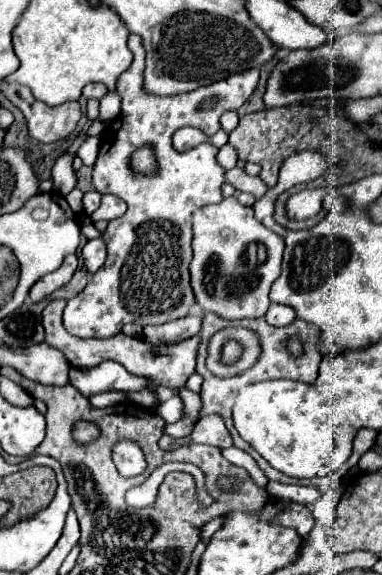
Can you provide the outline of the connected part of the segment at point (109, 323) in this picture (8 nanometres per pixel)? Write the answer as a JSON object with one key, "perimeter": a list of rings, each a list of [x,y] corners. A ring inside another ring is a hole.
{"perimeter":[[[129,35],[129,49],[133,51],[133,63],[127,71],[121,73],[117,81],[117,93],[121,95],[121,113],[115,117],[105,131],[101,133],[101,149],[99,157],[95,161],[93,171],[93,185],[99,193],[111,193],[127,203],[127,211],[123,217],[109,221],[107,231],[103,233],[103,239],[107,243],[107,261],[105,265],[91,277],[91,281],[85,285],[85,289],[67,301],[67,307],[63,311],[63,325],[71,335],[77,337],[97,337],[107,339],[121,331],[125,323],[137,323],[141,327],[147,325],[163,325],[181,317],[187,317],[191,313],[191,307],[195,305],[195,295],[191,287],[191,273],[189,263],[193,259],[193,229],[191,229],[191,217],[195,207],[203,207],[209,203],[223,201],[221,187],[225,185],[225,169],[217,161],[219,149],[211,143],[201,143],[193,147],[191,151],[175,151],[171,137],[179,127],[197,127],[203,133],[217,133],[219,131],[219,115],[227,109],[239,109],[249,95],[255,91],[259,81],[259,69],[247,69],[237,75],[231,75],[223,81],[217,81],[209,87],[195,89],[189,93],[179,93],[171,97],[153,97],[143,91],[143,71],[145,71],[145,49],[141,45],[139,35]],[[203,101],[215,101],[211,109],[199,109]],[[141,147],[153,147],[155,149],[155,161],[157,171],[155,173],[137,173],[131,167],[131,157]]]}

